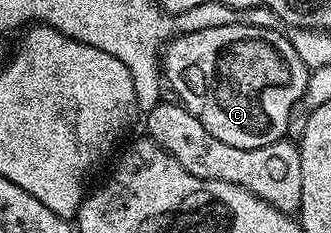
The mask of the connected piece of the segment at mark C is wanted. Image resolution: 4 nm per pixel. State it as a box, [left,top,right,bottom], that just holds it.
[161,21,312,149]

